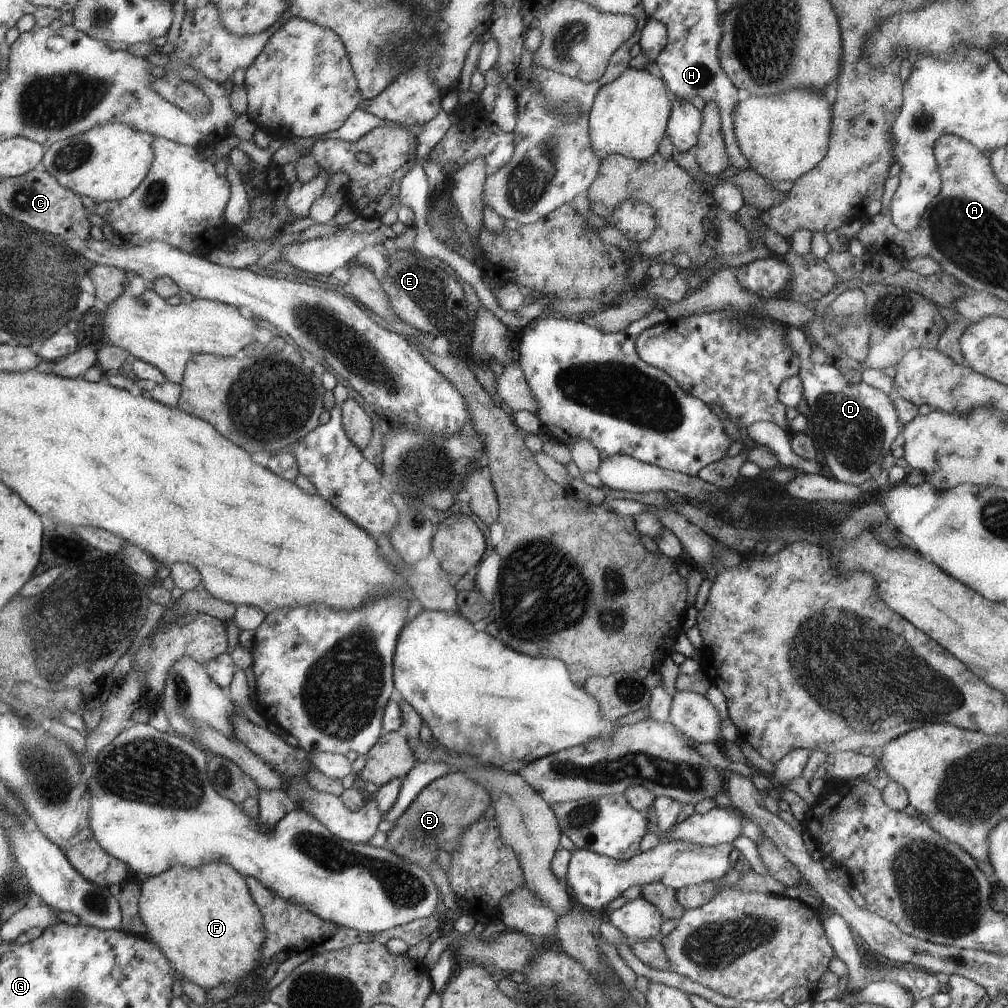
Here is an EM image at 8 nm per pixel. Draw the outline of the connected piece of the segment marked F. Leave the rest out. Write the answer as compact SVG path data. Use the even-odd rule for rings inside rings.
M219 861L193 868L173 865L165 872L145 879L140 882L138 898L139 916L146 926L145 936L159 946L177 973L206 990L245 980L259 966L266 940L264 918L251 898L246 879L231 865Z

